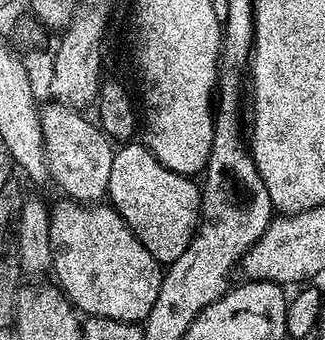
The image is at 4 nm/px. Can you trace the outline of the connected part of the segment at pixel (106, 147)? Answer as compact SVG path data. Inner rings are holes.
M53 101L43 102L38 113L44 133L50 179L58 182L59 189L66 194L63 196L79 203L94 205L107 198L108 177L112 177L115 148L101 126L97 122L89 123L82 115L85 114L81 110Z

